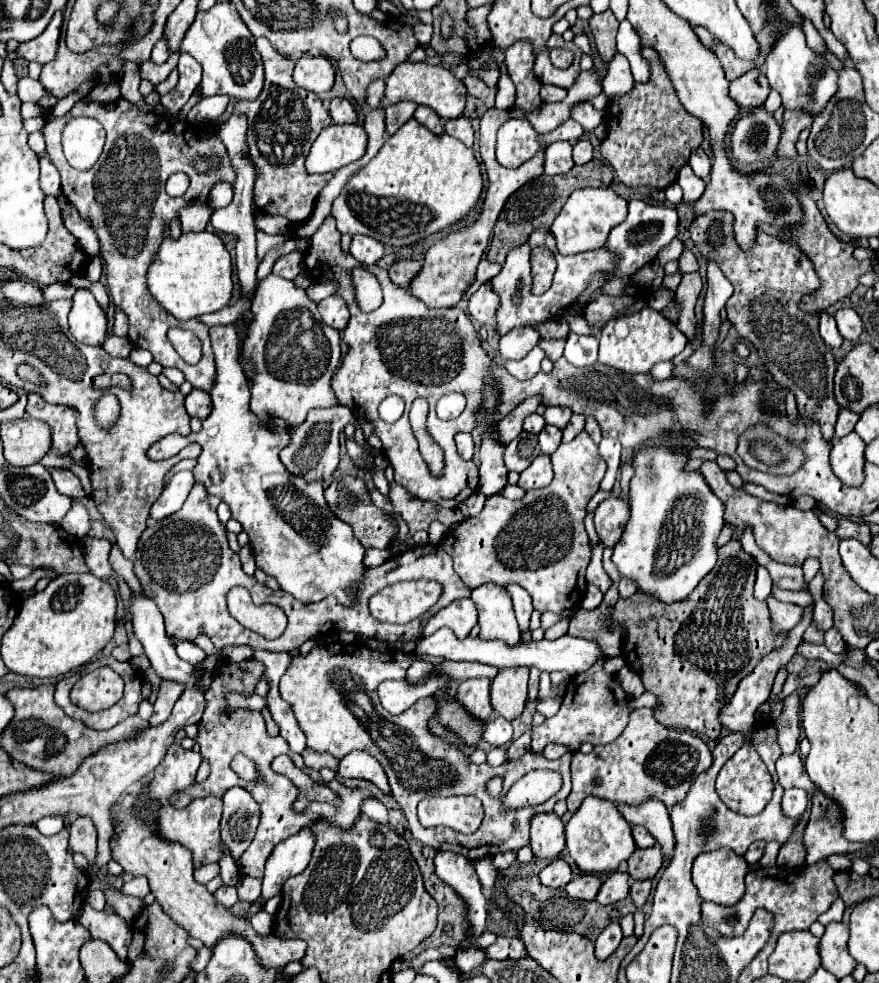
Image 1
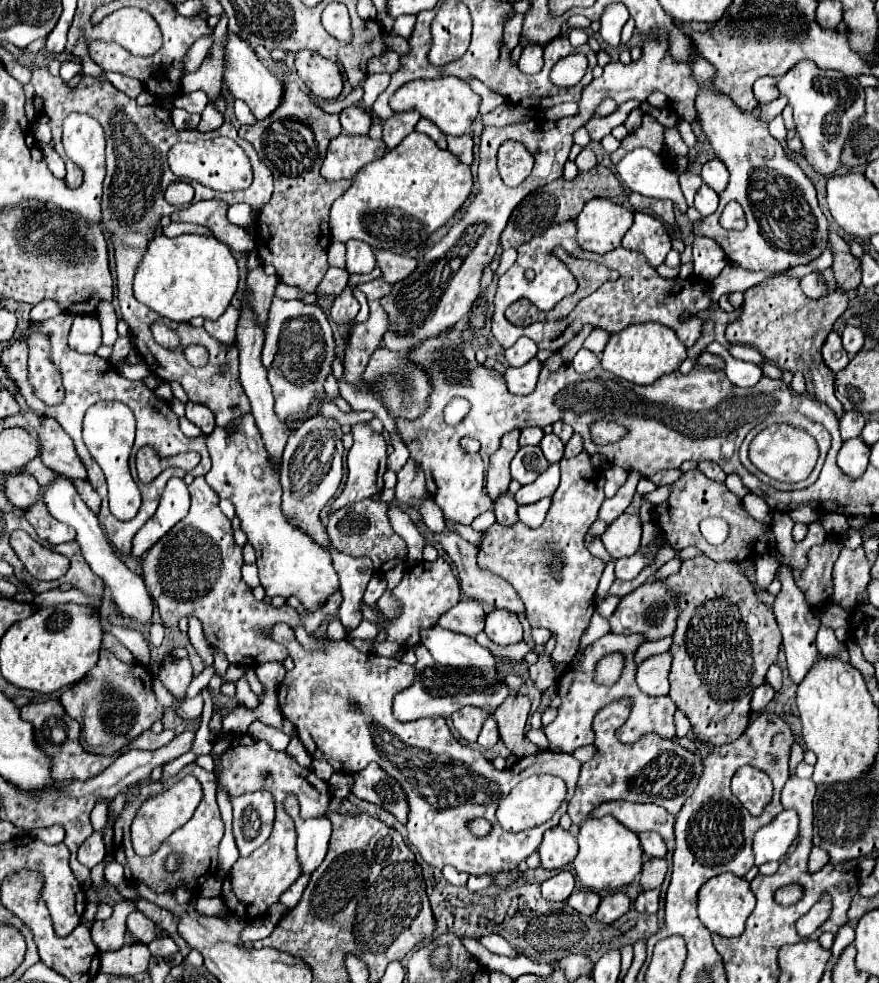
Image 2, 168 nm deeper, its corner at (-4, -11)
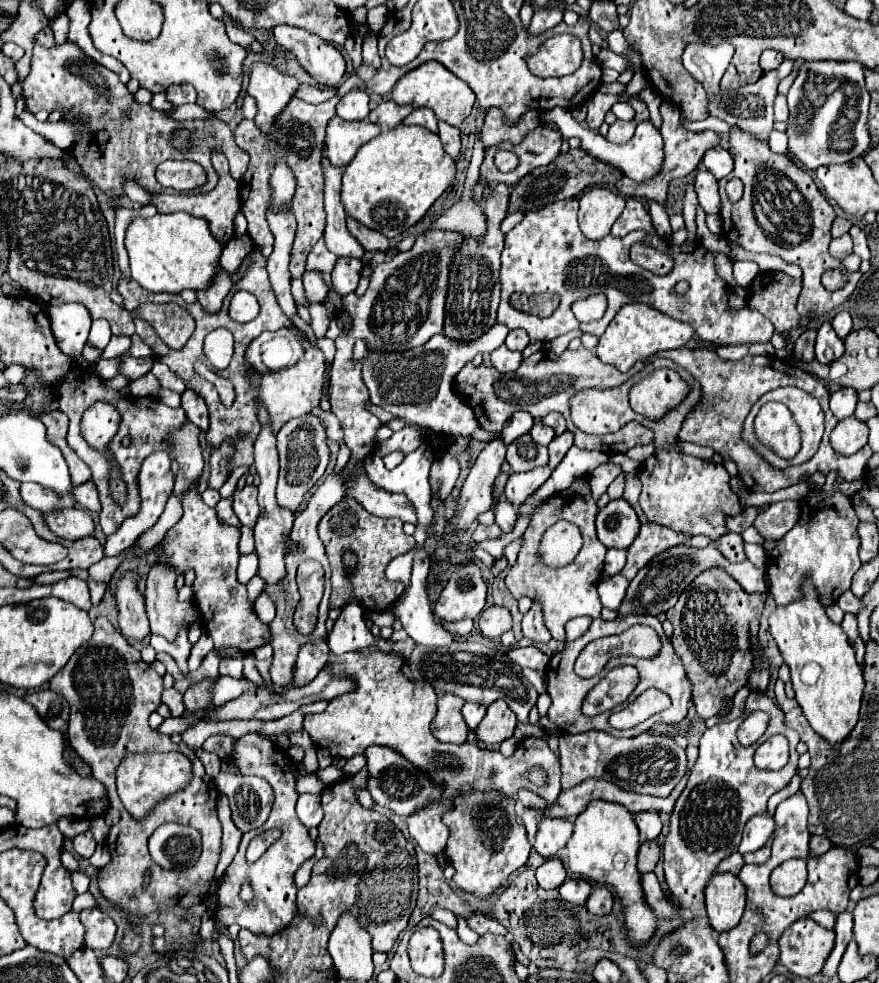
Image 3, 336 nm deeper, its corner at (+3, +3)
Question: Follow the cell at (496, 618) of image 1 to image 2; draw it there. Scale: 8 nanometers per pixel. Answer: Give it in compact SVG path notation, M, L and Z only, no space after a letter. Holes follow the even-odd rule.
M494 609L486 615L486 627L484 633L494 641L496 645L514 645L522 641L522 625L516 613L508 609Z

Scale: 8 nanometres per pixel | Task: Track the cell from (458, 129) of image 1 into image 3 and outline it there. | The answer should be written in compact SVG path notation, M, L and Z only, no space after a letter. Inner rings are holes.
M439 123L439 137L441 137L441 143L443 143L445 153L455 159L459 155L459 149L461 149L459 129L457 127L451 127L447 123Z

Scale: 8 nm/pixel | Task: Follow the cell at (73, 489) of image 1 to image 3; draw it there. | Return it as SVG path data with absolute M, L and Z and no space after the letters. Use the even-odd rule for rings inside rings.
M87 481L85 485L75 487L75 497L77 497L77 503L79 503L81 507L85 507L87 511L93 511L93 513L99 513L99 511L101 511L97 487L93 485L93 481Z

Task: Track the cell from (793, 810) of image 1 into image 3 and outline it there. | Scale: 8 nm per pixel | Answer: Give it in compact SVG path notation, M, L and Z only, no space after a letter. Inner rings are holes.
M763 813L763 815L751 817L745 825L743 839L741 839L741 845L737 851L741 855L745 855L745 851L761 849L767 843L767 839L773 835L773 829L775 829L775 819L771 815Z

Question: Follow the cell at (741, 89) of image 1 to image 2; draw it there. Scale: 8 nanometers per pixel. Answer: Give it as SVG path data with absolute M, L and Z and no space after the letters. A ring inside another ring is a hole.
M764 77L758 79L754 83L754 97L758 101L758 105L766 105L770 101L774 101L778 97L778 87L776 87L776 79L774 77Z

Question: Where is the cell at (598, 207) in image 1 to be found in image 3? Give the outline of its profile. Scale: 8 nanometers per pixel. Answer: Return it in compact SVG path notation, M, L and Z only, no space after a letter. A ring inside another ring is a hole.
M595 187L579 199L579 227L587 239L601 239L609 235L611 225L621 215L625 197L609 189Z

